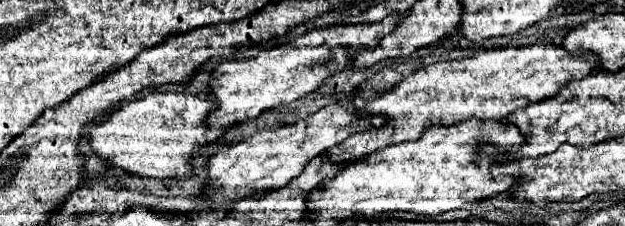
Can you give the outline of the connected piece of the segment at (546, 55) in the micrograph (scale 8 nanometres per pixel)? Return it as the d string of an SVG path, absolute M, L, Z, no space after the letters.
M545 36L529 46L491 48L481 50L471 58L431 64L407 76L393 90L359 104L361 114L381 114L389 118L389 122L383 126L383 134L349 136L345 142L333 146L325 154L339 162L353 160L391 144L417 140L423 130L435 124L451 126L467 118L503 120L507 114L519 108L525 108L543 98L551 98L567 82L593 74L597 66L599 60L589 50L575 56L569 54L563 46L545 40Z

